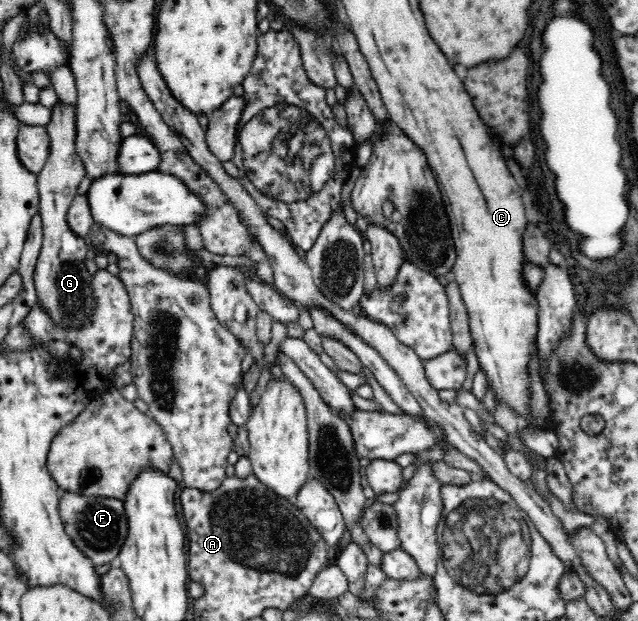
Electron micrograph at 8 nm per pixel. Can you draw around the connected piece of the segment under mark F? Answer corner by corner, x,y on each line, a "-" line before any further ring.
63,492
60,494
59,515
68,537
95,566
117,561
120,549
129,532
123,501

